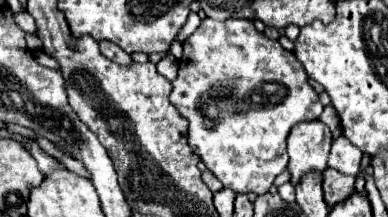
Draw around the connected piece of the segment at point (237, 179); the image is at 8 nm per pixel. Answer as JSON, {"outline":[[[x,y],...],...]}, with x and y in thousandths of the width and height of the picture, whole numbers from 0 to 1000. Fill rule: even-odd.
{"outline":[[[521,92],[515,129],[479,184],[474,203],[474,258],[464,276],[464,304],[459,304],[459,350],[454,369],[443,378],[448,415],[438,433],[438,461],[448,479],[448,498],[485,553],[485,664],[495,682],[495,700],[505,719],[515,719],[515,737],[531,756],[536,783],[546,783],[582,866],[603,876],[608,894],[634,894],[634,885],[660,885],[660,894],[680,894],[696,876],[706,820],[742,765],[742,710],[737,710],[737,636],[742,636],[742,608],[758,571],[773,571],[773,562],[794,562],[794,553],[814,553],[825,525],[830,525],[830,470],[820,452],[820,433],[809,424],[809,406],[794,387],[794,350],[784,332],[784,313],[768,295],[763,258],[753,240],[737,240],[722,194],[711,184],[696,184],[686,175],[675,147],[665,147],[655,129],[655,101],[649,92],[582,92],[582,101],[562,101],[562,92]]]}

